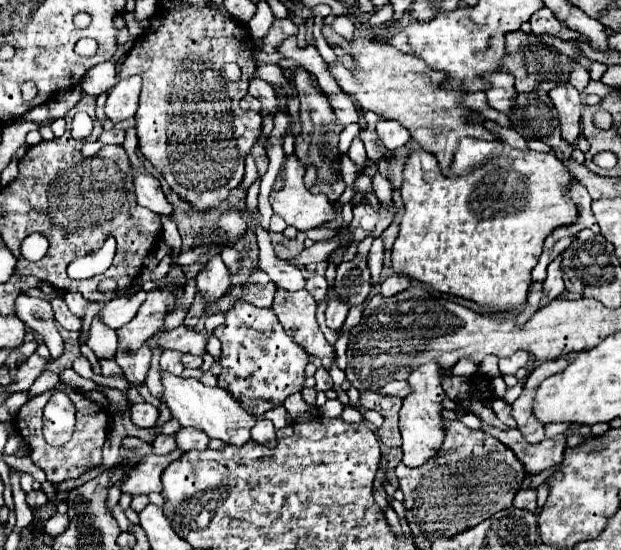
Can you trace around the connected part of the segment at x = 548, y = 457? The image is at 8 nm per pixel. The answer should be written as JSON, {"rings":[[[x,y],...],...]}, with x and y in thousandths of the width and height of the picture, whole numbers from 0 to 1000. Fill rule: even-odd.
{"rings":[[[778,769],[778,784],[791,787],[810,809],[816,809],[839,835],[839,842],[845,842],[849,860],[868,860],[874,853],[900,845],[907,838],[910,816],[913,816],[910,791],[897,791],[890,798],[874,798],[871,805],[855,809],[855,805],[849,805],[842,798],[842,791],[836,787],[836,780],[807,784],[807,780],[797,780],[797,776],[784,776]]]}

